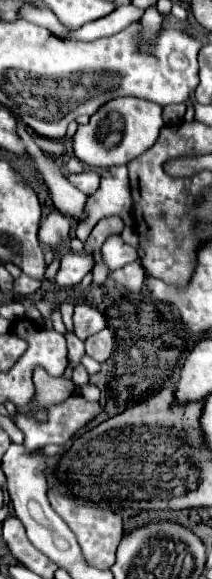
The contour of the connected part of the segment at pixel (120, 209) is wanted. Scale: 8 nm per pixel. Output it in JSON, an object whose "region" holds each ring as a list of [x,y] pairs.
{"region":[[[112,167],[102,173],[100,189],[88,197],[86,203],[88,219],[78,225],[76,237],[86,243],[92,227],[108,215],[118,215],[124,221],[124,241],[132,247],[138,247],[138,233],[132,221],[132,197],[128,185],[128,169],[126,167]]]}

